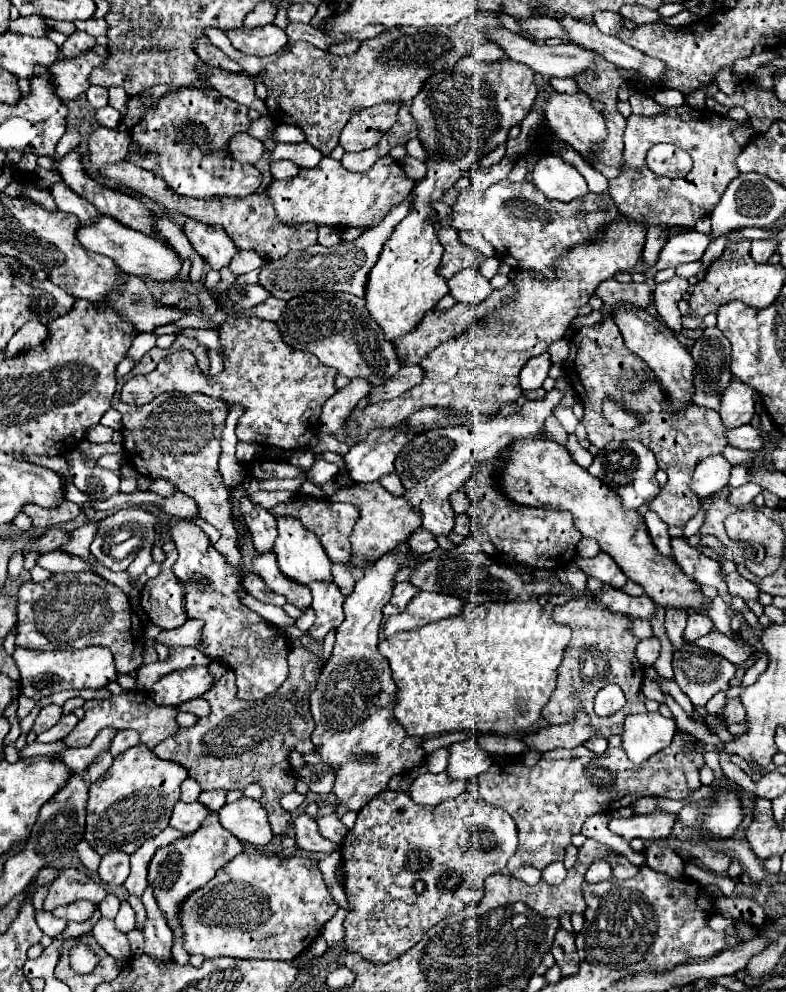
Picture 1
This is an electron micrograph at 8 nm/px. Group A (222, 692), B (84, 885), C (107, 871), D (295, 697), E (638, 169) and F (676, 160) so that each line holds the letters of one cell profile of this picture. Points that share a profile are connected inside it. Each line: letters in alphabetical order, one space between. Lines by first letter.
A D
B
C
E
F

